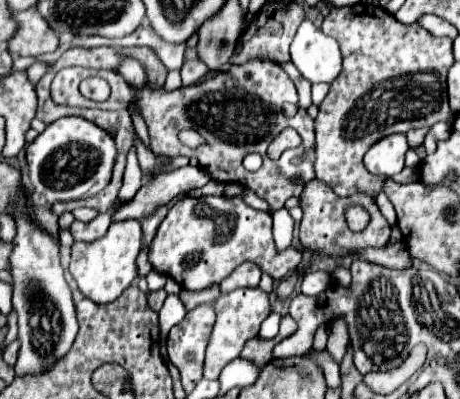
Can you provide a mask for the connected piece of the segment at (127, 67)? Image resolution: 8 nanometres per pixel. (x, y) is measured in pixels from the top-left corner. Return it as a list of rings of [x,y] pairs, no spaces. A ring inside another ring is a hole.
[[[126,59],[124,63],[120,63],[118,73],[122,73],[122,77],[126,77],[126,81],[130,81],[132,89],[140,89],[146,81],[146,73],[144,73],[142,65],[138,61],[132,61],[132,59],[130,61]]]

